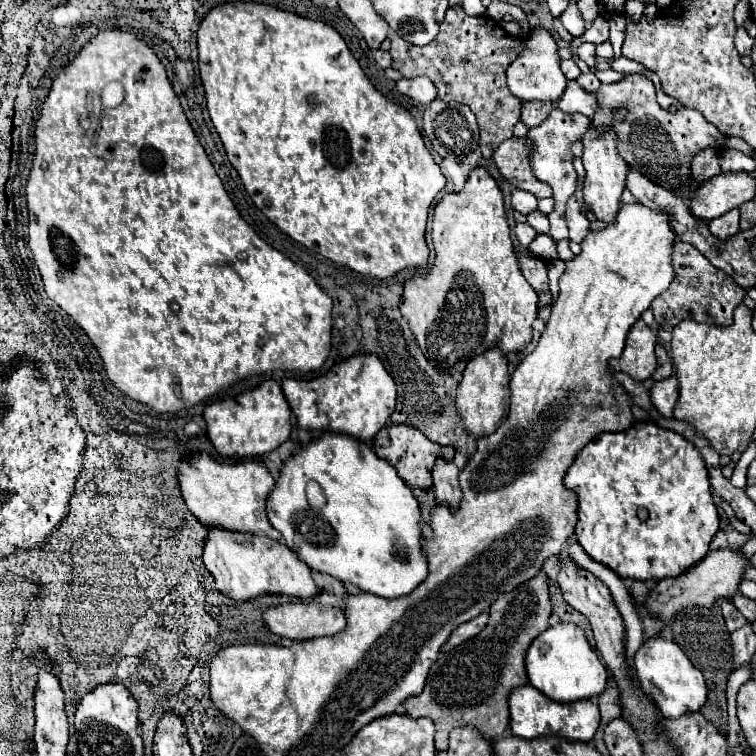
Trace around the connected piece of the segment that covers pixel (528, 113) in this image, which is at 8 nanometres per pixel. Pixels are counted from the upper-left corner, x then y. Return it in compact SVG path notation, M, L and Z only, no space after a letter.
M528 101L522 107L522 121L526 127L536 127L540 123L546 121L546 117L550 115L550 111L554 109L552 103L540 103L540 101Z

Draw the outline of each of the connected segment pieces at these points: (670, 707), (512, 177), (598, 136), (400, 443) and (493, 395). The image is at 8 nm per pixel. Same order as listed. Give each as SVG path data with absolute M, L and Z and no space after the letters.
M664 637L646 639L634 657L634 667L644 695L654 701L664 717L680 717L684 713L700 711L706 703L708 689L704 683L704 675L690 663L686 653L674 641Z
M510 137L504 143L500 143L498 149L494 151L494 163L502 173L502 177L510 185L536 195L538 199L552 197L552 189L534 177L528 153L516 151L516 145L526 145L526 137L520 137L520 139Z
M588 127L584 139L584 169L586 169L586 177L584 177L584 203L588 209L594 211L596 219L610 225L616 221L616 215L620 211L620 197L622 191L626 189L626 175L628 175L628 165L620 159L618 151L616 151L616 135L610 129L592 129Z
M390 425L384 427L376 437L374 437L374 451L380 459L388 461L392 467L396 467L398 475L410 485L410 487L420 487L428 489L432 487L432 467L438 457L446 457L448 461L454 459L454 447L438 447L430 439L426 439L418 429L410 425Z
M488 349L480 355L476 355L464 369L464 377L458 385L458 397L456 405L460 411L460 417L466 425L466 431L474 437L490 435L506 415L508 399L510 399L510 387L508 387L510 375L508 375L508 359L500 349Z

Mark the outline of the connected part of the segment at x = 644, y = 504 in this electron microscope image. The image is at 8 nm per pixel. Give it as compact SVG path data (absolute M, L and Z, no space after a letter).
M634 421L626 431L602 433L592 439L568 467L564 487L578 499L578 523L574 529L578 543L592 559L610 567L620 577L638 581L676 577L708 553L708 545L720 529L702 455L684 437L652 421Z

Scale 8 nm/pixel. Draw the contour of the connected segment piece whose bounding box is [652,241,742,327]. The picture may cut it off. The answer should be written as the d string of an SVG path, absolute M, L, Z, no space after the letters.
M678 241L674 245L672 253L672 267L674 267L674 281L670 287L660 293L652 301L652 311L656 317L656 323L668 323L668 325L678 325L684 319L694 319L698 323L712 323L712 325L732 325L732 315L734 309L742 303L742 299L726 299L722 295L722 285L730 283L732 279L724 275L724 271L712 267L700 251L696 251L692 245Z

